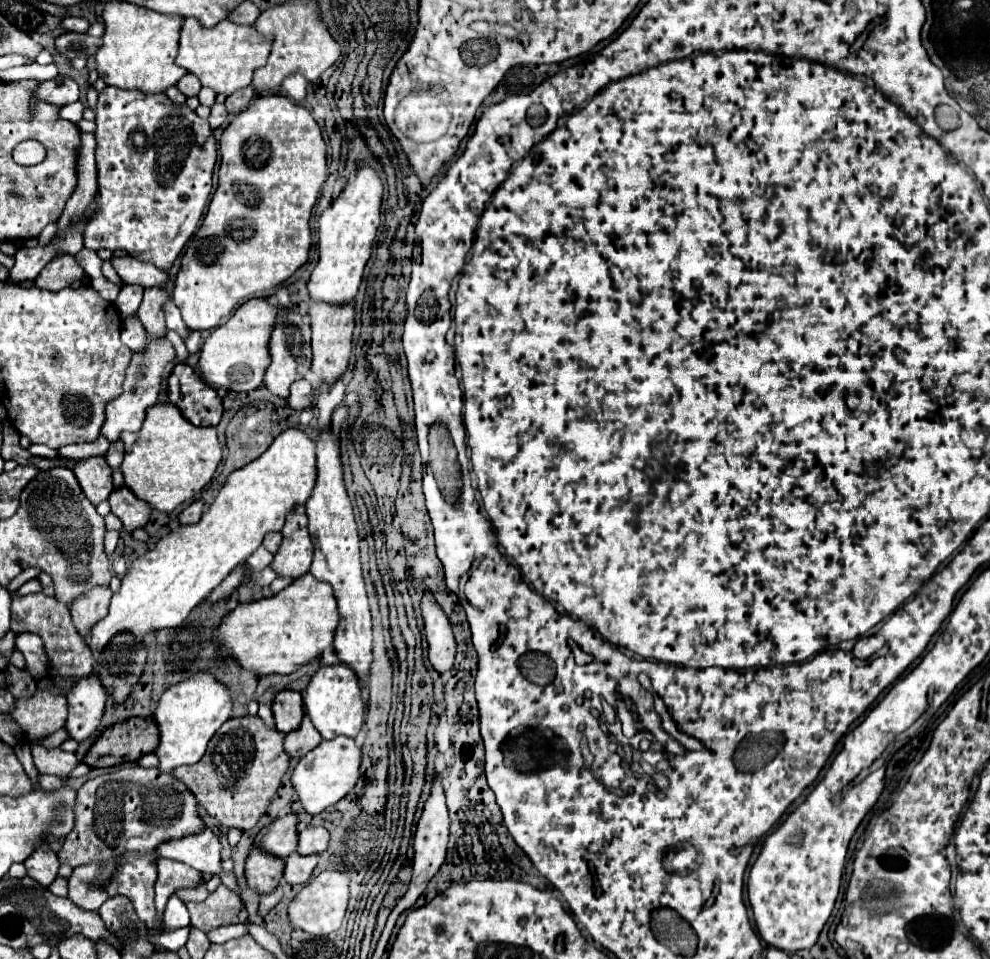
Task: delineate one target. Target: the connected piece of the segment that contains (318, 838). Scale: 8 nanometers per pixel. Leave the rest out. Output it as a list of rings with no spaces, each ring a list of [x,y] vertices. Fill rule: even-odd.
[[[301,826],[299,830],[299,854],[319,854],[329,846],[329,832],[323,826]]]

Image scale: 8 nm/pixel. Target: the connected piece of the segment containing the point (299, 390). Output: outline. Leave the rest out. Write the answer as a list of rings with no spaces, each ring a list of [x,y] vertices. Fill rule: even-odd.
[[[295,380],[291,384],[291,388],[289,388],[287,402],[289,402],[289,406],[293,410],[303,410],[303,408],[307,408],[311,404],[311,396],[313,396],[311,384],[307,380]]]

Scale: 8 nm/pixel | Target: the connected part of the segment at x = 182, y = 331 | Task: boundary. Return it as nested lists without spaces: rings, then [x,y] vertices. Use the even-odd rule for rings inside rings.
[[[169,300],[169,304],[165,304],[165,318],[167,318],[167,328],[169,330],[175,330],[181,338],[187,336],[187,326],[181,320],[181,312],[179,312],[179,308],[171,300]]]

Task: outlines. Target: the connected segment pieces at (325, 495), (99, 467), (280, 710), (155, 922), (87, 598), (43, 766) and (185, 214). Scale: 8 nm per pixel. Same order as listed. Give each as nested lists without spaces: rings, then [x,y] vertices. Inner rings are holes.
[[[333,432],[319,434],[317,438],[317,484],[311,498],[305,504],[309,516],[309,534],[315,546],[315,556],[311,564],[311,574],[333,586],[339,604],[339,626],[335,632],[335,654],[343,664],[353,668],[359,678],[363,696],[367,700],[369,670],[371,670],[371,614],[365,592],[365,582],[361,574],[359,560],[359,536],[353,518],[353,508],[343,486],[341,458],[335,444]]]
[[[103,456],[81,460],[73,468],[73,472],[81,484],[81,490],[85,492],[87,500],[91,500],[93,506],[107,500],[107,496],[113,490],[113,478],[111,478],[111,468],[107,466]]]
[[[283,690],[275,696],[273,700],[273,716],[275,716],[275,726],[279,732],[293,732],[301,726],[303,720],[303,700],[299,692],[293,690]]]
[[[141,766],[123,768],[117,772],[87,780],[77,790],[77,804],[73,806],[73,812],[75,812],[75,826],[73,826],[73,832],[69,832],[69,836],[65,838],[65,844],[57,854],[59,860],[67,862],[71,866],[89,864],[93,860],[117,860],[117,872],[107,882],[109,896],[115,896],[115,894],[127,896],[133,902],[139,918],[147,924],[149,930],[153,930],[155,926],[161,928],[161,916],[157,916],[155,904],[153,904],[153,898],[155,898],[153,884],[157,878],[157,868],[153,862],[153,860],[157,860],[157,856],[153,850],[157,844],[161,844],[165,840],[181,838],[185,834],[193,834],[203,828],[203,822],[197,814],[197,800],[189,792],[189,788],[185,788],[185,784],[175,780],[171,774],[161,774],[157,768],[141,768]],[[99,788],[101,788],[101,812],[97,812],[99,810],[99,806],[97,806],[97,790]]]
[[[93,588],[93,590],[85,592],[83,596],[79,596],[71,604],[73,626],[77,628],[81,638],[89,638],[93,624],[97,624],[97,620],[107,616],[109,602],[111,602],[111,590],[109,588]]]
[[[31,746],[31,752],[33,752],[33,764],[39,770],[39,774],[55,774],[65,780],[77,766],[75,754],[63,752],[59,748],[45,750],[41,746]]]
[[[107,86],[101,94],[99,94],[99,102],[97,102],[97,110],[95,110],[95,138],[97,138],[97,148],[95,148],[95,160],[97,160],[97,212],[87,220],[85,224],[85,248],[89,250],[101,250],[107,248],[111,252],[123,250],[127,252],[127,256],[141,260],[141,262],[151,262],[155,264],[159,270],[169,272],[169,268],[173,266],[173,262],[177,260],[177,256],[181,254],[183,246],[187,244],[187,240],[195,234],[197,224],[201,220],[203,208],[209,200],[211,194],[211,186],[213,186],[213,168],[215,168],[215,160],[217,160],[217,142],[215,136],[207,124],[207,120],[201,120],[193,110],[189,110],[185,104],[177,106],[173,104],[165,94],[141,94],[141,92],[129,92],[129,90],[119,90],[113,86]]]

